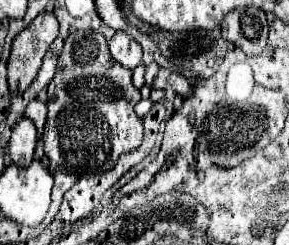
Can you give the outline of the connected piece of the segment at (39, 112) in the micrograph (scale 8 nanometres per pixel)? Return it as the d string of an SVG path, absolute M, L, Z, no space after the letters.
M35 98L35 100L31 100L29 104L27 104L27 108L25 108L25 116L29 118L33 118L33 122L35 122L35 126L37 126L37 134L39 134L39 138L43 136L43 126L45 126L45 120L47 120L47 104L45 102L41 102L39 98Z

